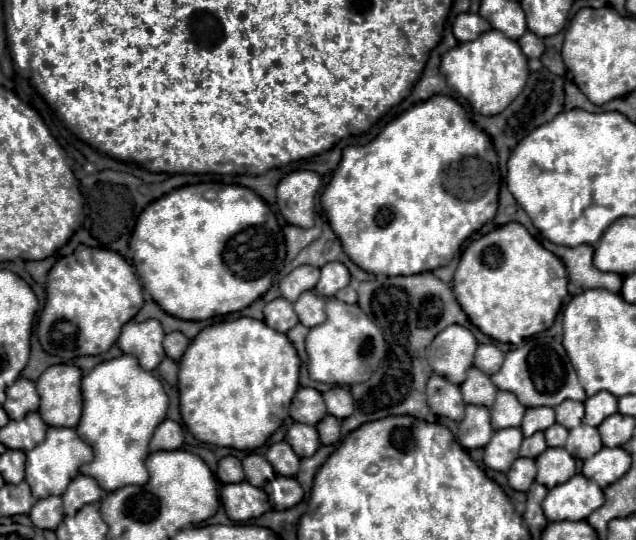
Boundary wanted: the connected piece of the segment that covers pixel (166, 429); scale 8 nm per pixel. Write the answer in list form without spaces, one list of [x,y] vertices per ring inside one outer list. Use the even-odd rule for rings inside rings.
[[[164,420],[160,422],[160,426],[156,428],[152,442],[150,442],[150,450],[176,450],[184,444],[184,434],[182,434],[182,426],[174,420]]]

